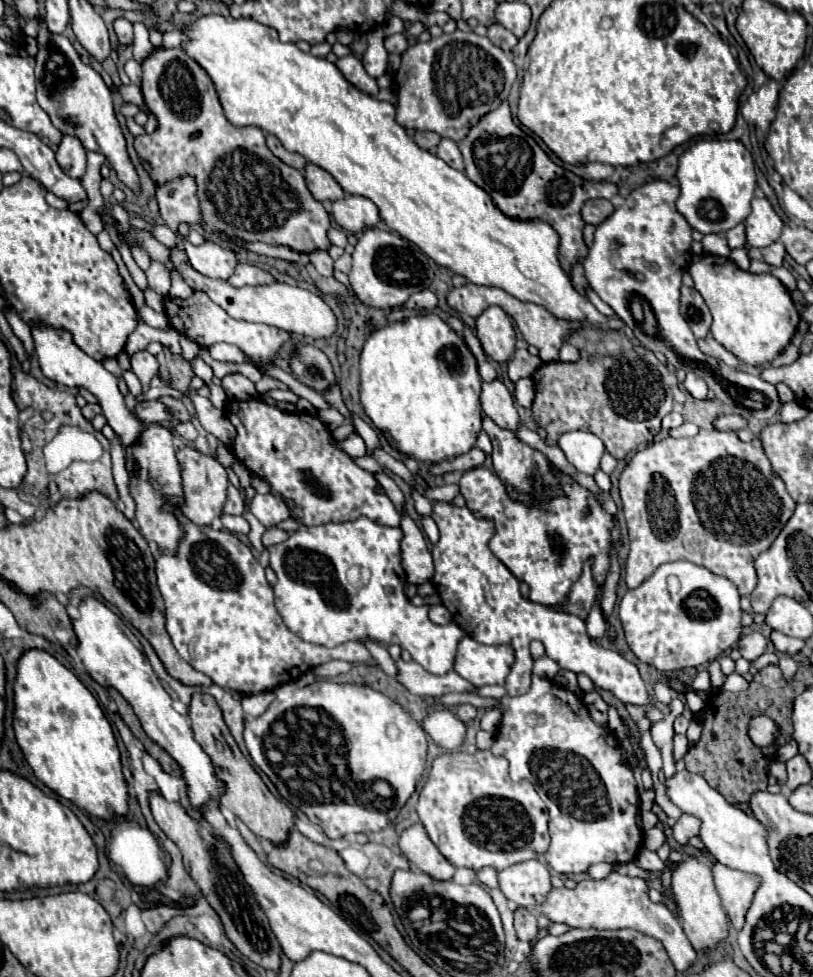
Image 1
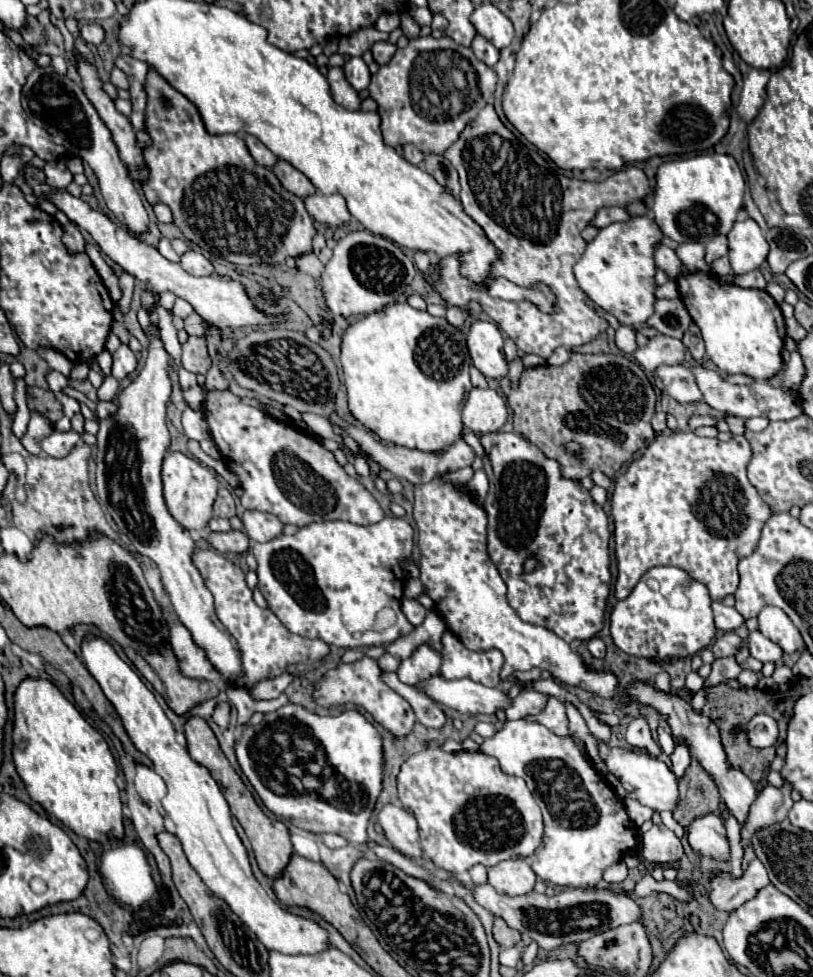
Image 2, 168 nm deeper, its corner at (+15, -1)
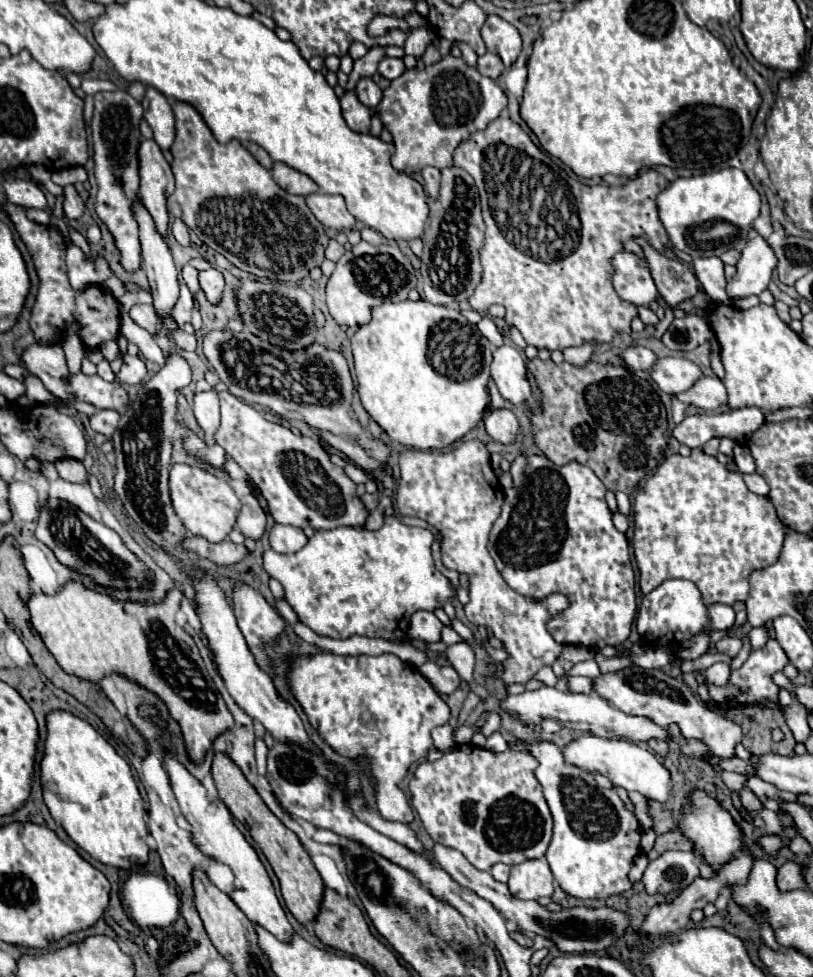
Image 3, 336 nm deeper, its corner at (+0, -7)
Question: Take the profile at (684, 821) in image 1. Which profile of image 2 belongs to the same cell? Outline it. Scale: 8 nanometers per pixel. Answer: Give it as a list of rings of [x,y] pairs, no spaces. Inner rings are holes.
[[[663,824],[653,826],[649,832],[641,836],[641,858],[647,864],[667,866],[681,860],[681,856],[683,856],[681,840]]]

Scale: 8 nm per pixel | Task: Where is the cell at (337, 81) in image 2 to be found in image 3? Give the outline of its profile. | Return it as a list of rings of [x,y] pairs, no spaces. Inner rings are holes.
[[[346,90],[340,98],[340,106],[342,106],[342,114],[344,114],[344,120],[346,124],[356,130],[356,132],[368,132],[370,128],[370,116],[372,116],[372,110],[364,104],[360,104],[358,96],[354,90]]]

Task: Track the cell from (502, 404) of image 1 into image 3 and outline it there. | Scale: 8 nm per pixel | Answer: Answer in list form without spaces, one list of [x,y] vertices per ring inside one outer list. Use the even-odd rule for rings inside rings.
[[[500,408],[500,410],[490,410],[484,418],[486,432],[490,434],[492,440],[510,444],[516,440],[518,434],[518,418],[510,408]]]

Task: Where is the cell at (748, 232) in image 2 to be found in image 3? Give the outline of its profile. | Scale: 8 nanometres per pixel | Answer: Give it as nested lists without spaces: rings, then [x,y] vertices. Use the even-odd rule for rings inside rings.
[[[756,234],[752,240],[742,250],[742,256],[736,264],[738,272],[736,276],[728,282],[728,296],[732,298],[742,298],[750,294],[760,294],[762,290],[768,288],[772,272],[776,270],[776,254],[770,248],[770,244]]]

